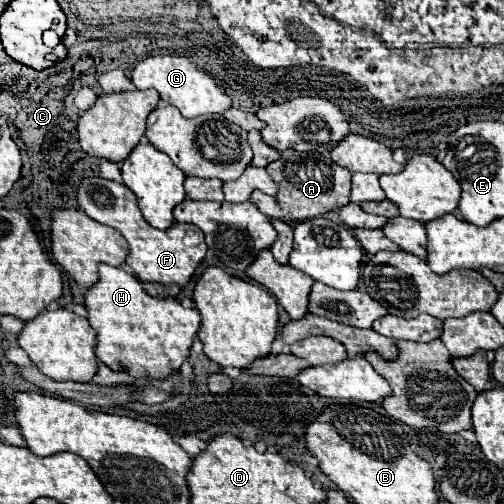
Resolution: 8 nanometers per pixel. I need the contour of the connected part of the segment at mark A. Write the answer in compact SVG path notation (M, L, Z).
M284 150L276 162L266 166L266 172L274 178L280 190L276 196L266 196L256 190L252 194L252 202L268 218L276 218L284 222L304 222L322 216L330 210L338 210L350 202L352 172L348 172L342 166L336 166L324 154Z

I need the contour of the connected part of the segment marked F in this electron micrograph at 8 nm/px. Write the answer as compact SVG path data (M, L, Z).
M84 178L78 188L78 204L92 220L116 228L128 240L130 254L126 258L126 264L142 282L186 286L206 256L204 234L198 230L198 226L176 222L170 230L152 228L144 220L134 192L124 184L106 178Z

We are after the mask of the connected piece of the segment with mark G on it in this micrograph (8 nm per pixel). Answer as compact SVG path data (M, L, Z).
M148 56L140 60L132 72L132 82L138 90L158 90L160 98L176 106L184 118L196 118L202 114L224 114L232 106L230 96L226 96L216 86L210 75L182 56Z

